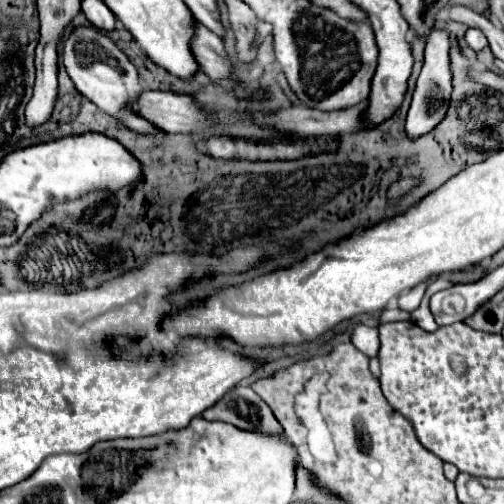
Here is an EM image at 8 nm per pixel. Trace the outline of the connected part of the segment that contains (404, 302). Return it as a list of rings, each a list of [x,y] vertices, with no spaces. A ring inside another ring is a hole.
[[[421,282],[421,284],[415,286],[411,292],[401,294],[401,296],[399,296],[399,308],[401,308],[401,310],[407,310],[407,312],[413,312],[415,308],[419,308],[425,290],[427,290],[427,282]]]

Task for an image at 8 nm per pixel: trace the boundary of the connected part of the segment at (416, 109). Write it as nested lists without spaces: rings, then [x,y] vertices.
[[[433,30],[433,34],[429,34],[427,38],[427,46],[425,46],[425,64],[423,70],[419,74],[417,80],[417,88],[413,94],[413,102],[407,114],[407,134],[411,138],[417,138],[421,134],[427,134],[437,122],[441,122],[441,118],[447,112],[447,102],[451,96],[451,70],[449,70],[449,34],[447,32],[439,32]]]

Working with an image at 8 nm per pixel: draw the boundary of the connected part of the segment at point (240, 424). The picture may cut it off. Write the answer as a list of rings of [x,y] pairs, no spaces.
[[[249,386],[229,390],[213,408],[205,410],[205,420],[223,420],[241,430],[261,434],[283,434],[283,426],[273,416],[271,408]]]

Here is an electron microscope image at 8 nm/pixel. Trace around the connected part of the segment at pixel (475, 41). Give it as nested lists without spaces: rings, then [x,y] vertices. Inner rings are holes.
[[[469,28],[469,30],[465,32],[465,42],[467,42],[467,46],[469,46],[473,52],[479,52],[481,48],[487,46],[485,34],[481,34],[481,30],[477,30],[477,28]]]

